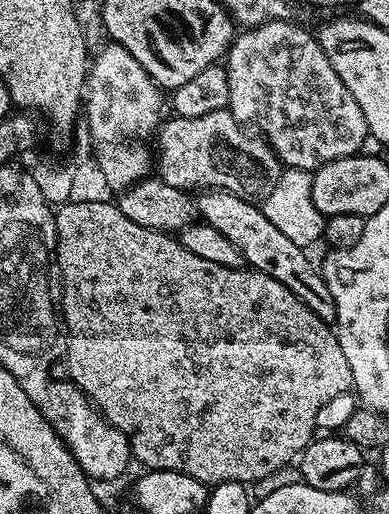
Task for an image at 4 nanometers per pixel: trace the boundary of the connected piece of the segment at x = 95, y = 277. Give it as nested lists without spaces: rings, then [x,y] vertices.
[[[70,200],[60,205],[54,211],[54,215],[54,262],[59,266],[59,280],[63,283],[63,321],[67,328],[67,353],[61,359],[61,366],[67,369],[66,377],[91,401],[92,406],[103,415],[104,420],[109,424],[113,424],[113,428],[117,428],[127,434],[127,439],[131,445],[132,459],[136,463],[140,462],[143,468],[147,470],[172,470],[173,472],[181,472],[185,476],[193,476],[193,480],[202,482],[208,487],[216,486],[222,482],[242,482],[244,484],[259,482],[262,478],[267,478],[270,474],[277,473],[282,466],[289,465],[291,461],[294,463],[300,457],[304,447],[310,445],[312,439],[316,437],[317,427],[315,421],[317,420],[317,412],[325,404],[329,403],[329,400],[336,399],[337,396],[341,396],[342,394],[352,393],[353,372],[349,368],[349,363],[345,360],[345,352],[341,352],[339,337],[335,335],[334,329],[328,323],[322,322],[297,296],[293,296],[293,292],[289,292],[289,288],[285,288],[285,284],[281,284],[281,280],[273,280],[273,276],[265,276],[259,270],[225,267],[222,264],[213,264],[213,260],[205,260],[202,256],[193,256],[193,252],[189,252],[189,248],[182,246],[178,237],[161,230],[150,230],[141,224],[133,224],[133,220],[129,220],[129,216],[125,216],[125,212],[121,212],[114,201],[77,202],[77,200]]]

